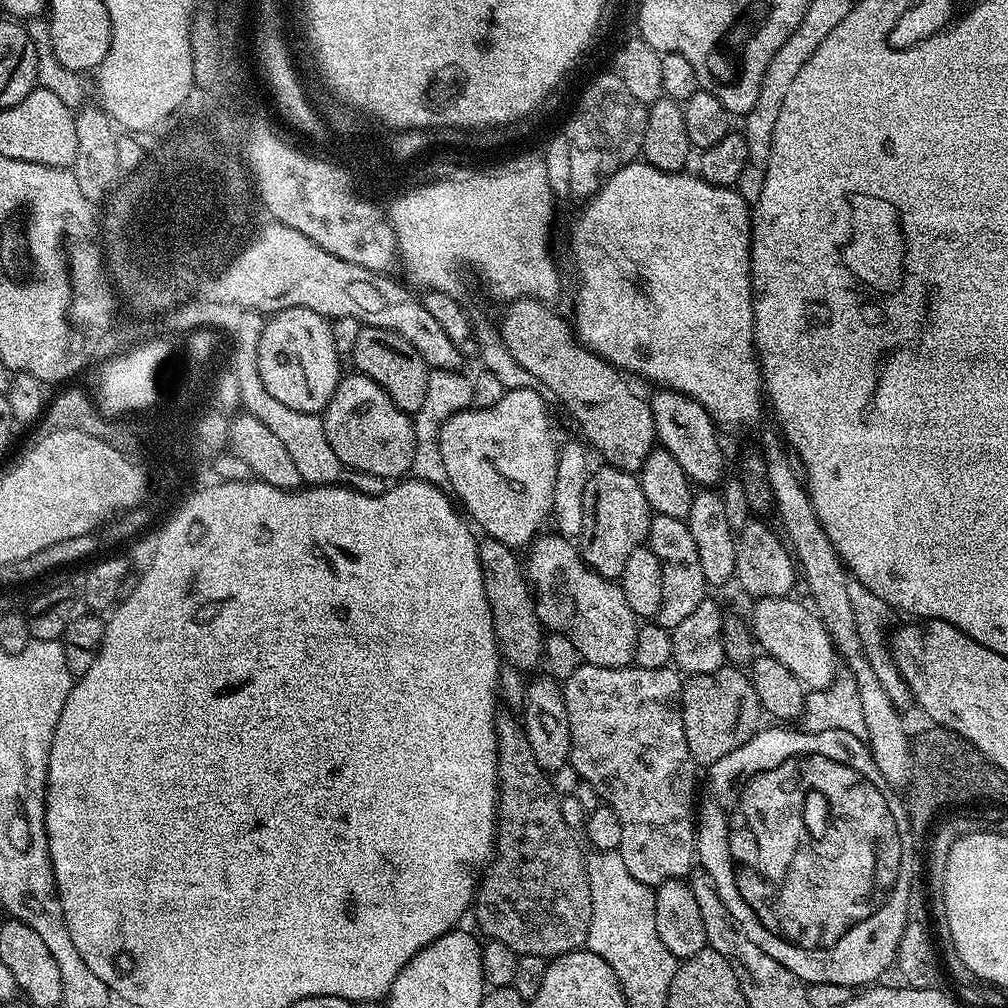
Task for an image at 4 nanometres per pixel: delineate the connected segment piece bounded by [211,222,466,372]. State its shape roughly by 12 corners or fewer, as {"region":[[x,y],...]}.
{"region":[[269,222],[211,279],[263,314],[390,330],[429,369],[466,358],[407,283]]}

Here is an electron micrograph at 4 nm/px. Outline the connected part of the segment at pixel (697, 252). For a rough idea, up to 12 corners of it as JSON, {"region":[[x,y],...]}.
{"region":[[633,162],[568,228],[576,339],[766,408],[752,212]]}

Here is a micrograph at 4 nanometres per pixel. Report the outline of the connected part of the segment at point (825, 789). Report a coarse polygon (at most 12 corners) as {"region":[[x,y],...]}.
{"region":[[765,727],[696,850],[805,985],[895,965],[916,848],[867,743]]}

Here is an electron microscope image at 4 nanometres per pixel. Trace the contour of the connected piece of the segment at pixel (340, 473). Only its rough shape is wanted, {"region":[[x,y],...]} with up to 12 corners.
{"region":[[264,384],[238,400],[286,445],[305,485],[339,485],[344,463],[319,415],[282,406]]}

